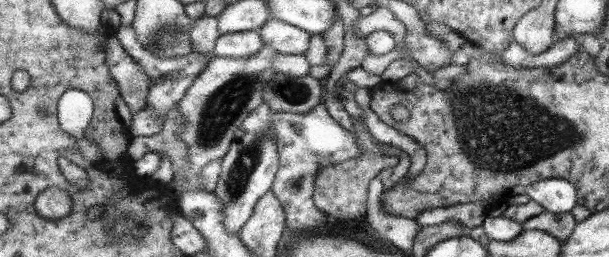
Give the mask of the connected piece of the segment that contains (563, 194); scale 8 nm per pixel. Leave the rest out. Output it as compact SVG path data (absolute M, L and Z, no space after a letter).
M556 177L543 179L537 183L522 187L517 185L509 193L511 195L525 194L530 200L544 207L551 213L570 212L577 204L576 188L574 184L565 179Z

